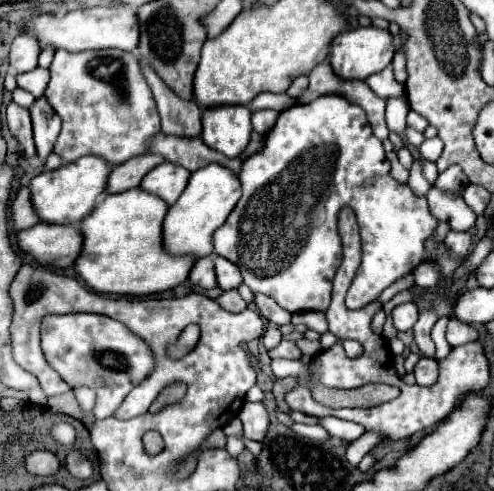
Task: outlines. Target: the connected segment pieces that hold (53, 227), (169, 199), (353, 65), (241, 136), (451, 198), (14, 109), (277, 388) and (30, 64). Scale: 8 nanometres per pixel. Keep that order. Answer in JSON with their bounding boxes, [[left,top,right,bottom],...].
[[18,224,82,268],[140,162,190,206],[330,26,394,80],[202,106,250,158],[426,186,476,232],[6,102,34,156],[274,376,298,414],[10,34,40,72]]

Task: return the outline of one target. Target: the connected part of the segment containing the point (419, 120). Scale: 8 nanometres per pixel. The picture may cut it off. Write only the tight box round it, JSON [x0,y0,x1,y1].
[408,110,428,132]

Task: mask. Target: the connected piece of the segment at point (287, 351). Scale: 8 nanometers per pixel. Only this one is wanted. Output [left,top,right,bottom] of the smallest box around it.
[268,340,302,360]

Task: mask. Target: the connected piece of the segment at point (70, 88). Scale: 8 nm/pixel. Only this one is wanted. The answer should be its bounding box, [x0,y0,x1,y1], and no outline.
[44,50,160,166]

